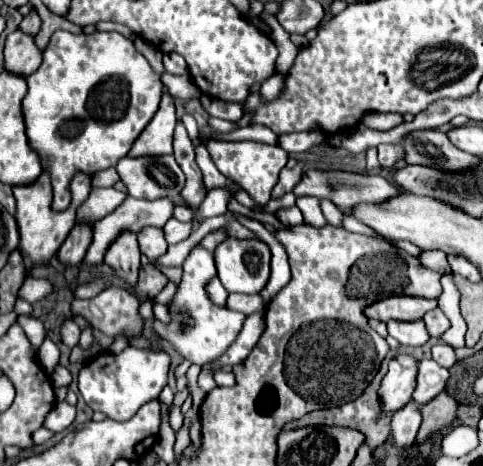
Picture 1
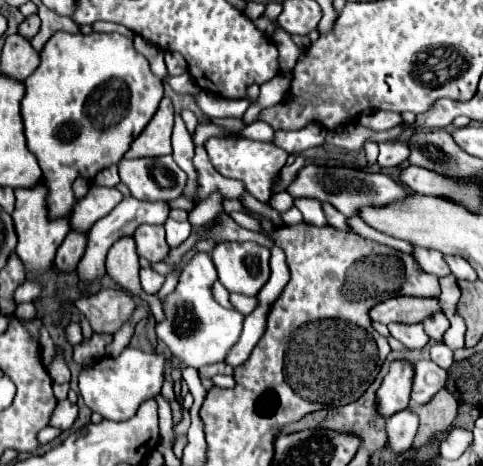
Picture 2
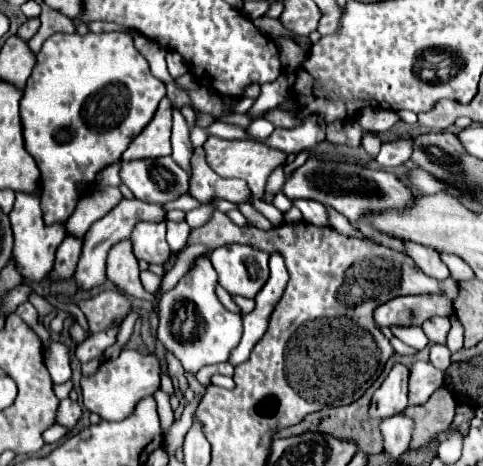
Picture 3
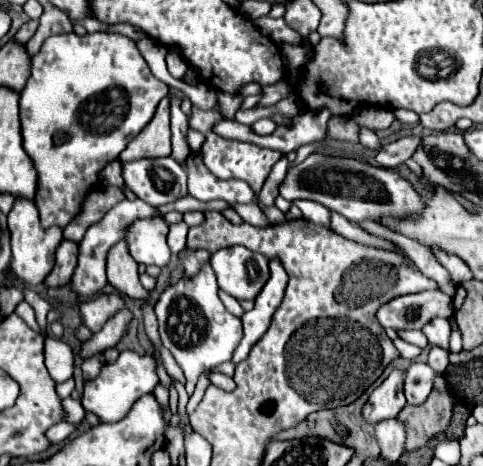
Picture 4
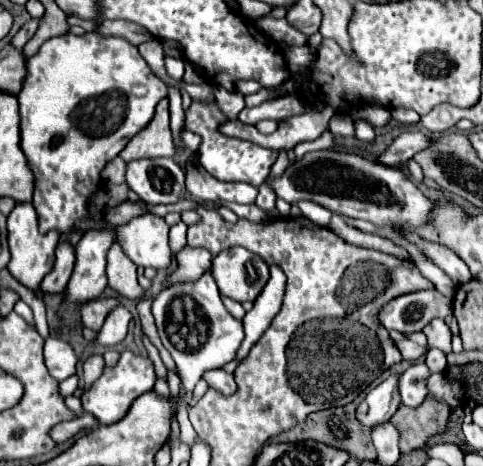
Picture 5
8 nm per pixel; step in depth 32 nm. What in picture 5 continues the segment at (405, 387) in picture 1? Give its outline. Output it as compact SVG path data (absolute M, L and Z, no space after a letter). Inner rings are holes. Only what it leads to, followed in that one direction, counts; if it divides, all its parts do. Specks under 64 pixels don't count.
M392 374L380 386L370 390L368 396L356 408L356 420L360 420L368 428L388 422L390 416L400 406L400 396L398 396L396 384L398 384L398 374Z

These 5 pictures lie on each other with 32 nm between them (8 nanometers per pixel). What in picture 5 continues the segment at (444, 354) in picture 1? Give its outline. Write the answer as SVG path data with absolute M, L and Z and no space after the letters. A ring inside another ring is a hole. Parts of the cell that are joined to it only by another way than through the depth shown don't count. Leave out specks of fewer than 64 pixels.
M430 348L430 350L426 352L424 364L428 366L428 370L430 370L432 374L434 374L434 372L444 372L444 370L446 370L446 356L444 356L444 352L440 352L440 350L436 350L436 348Z

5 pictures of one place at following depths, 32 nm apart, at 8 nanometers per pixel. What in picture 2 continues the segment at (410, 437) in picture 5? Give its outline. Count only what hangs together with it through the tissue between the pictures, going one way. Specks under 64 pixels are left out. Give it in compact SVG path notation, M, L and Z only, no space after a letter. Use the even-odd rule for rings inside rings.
M440 390L424 406L412 406L410 410L420 418L420 426L412 442L414 448L420 448L450 428L452 420L456 418L458 402L448 390Z

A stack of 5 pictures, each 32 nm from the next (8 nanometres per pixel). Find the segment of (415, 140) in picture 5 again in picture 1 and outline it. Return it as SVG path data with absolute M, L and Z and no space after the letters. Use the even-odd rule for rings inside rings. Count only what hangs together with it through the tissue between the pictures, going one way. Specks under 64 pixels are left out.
M380 144L378 146L378 162L384 168L392 168L398 160L404 160L404 148L400 144Z

